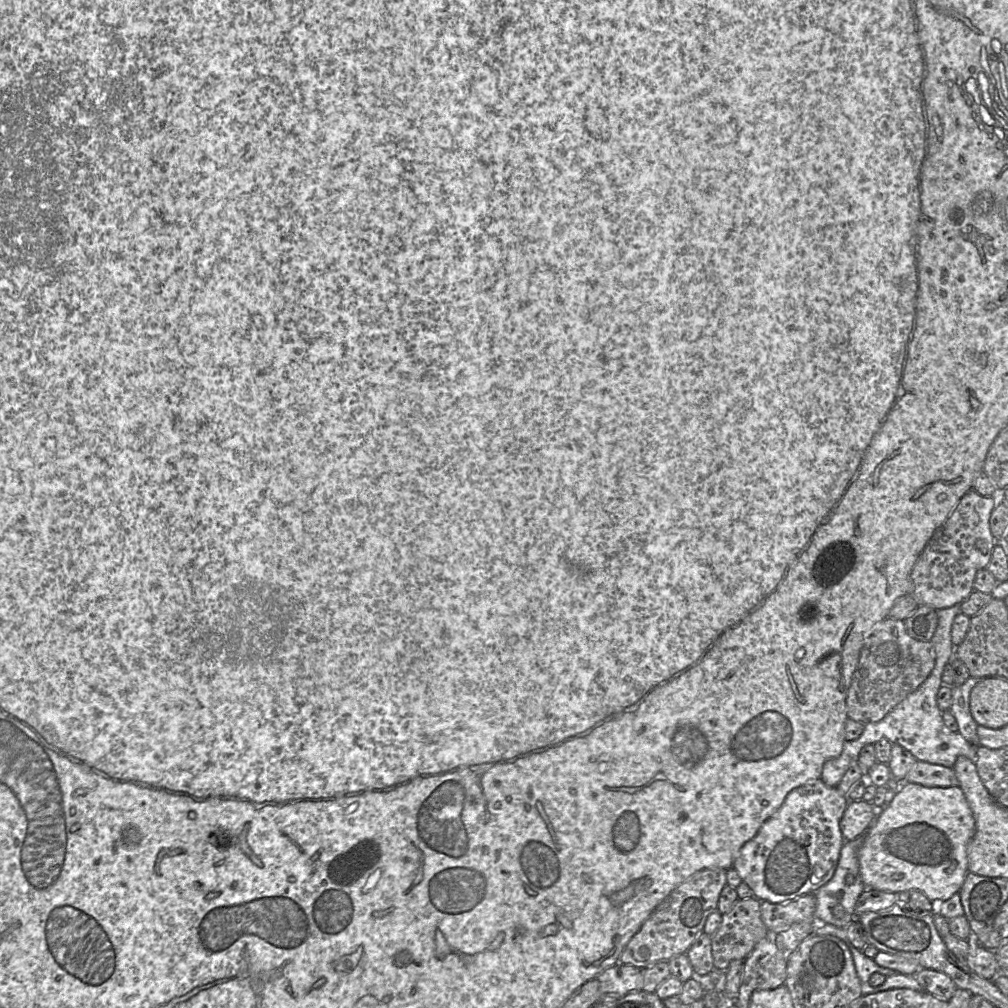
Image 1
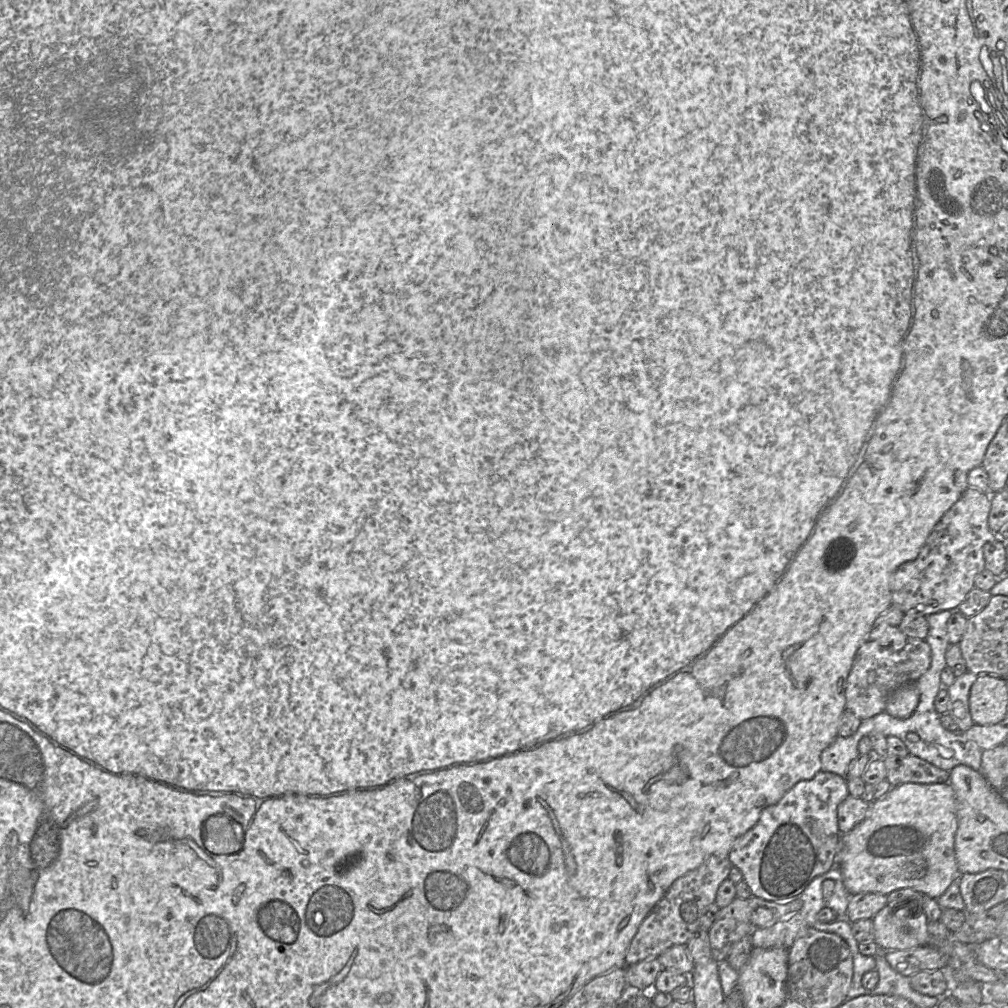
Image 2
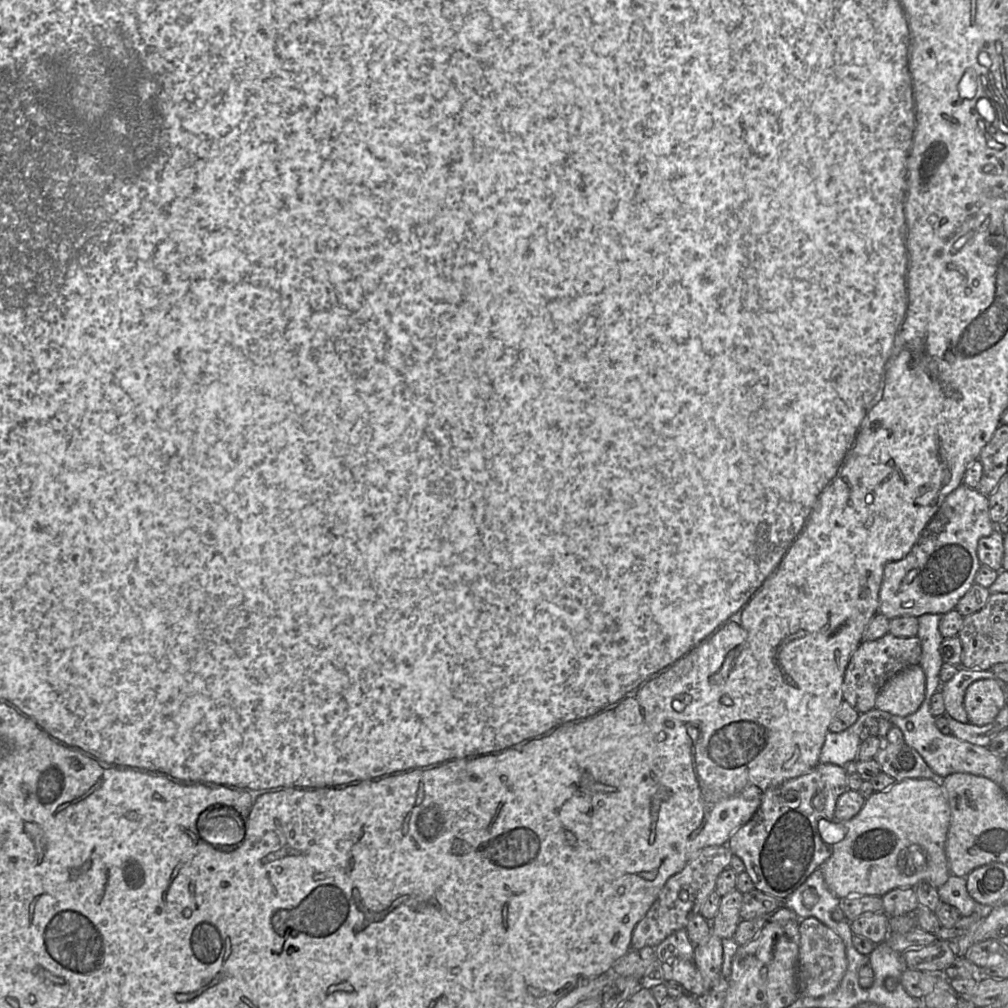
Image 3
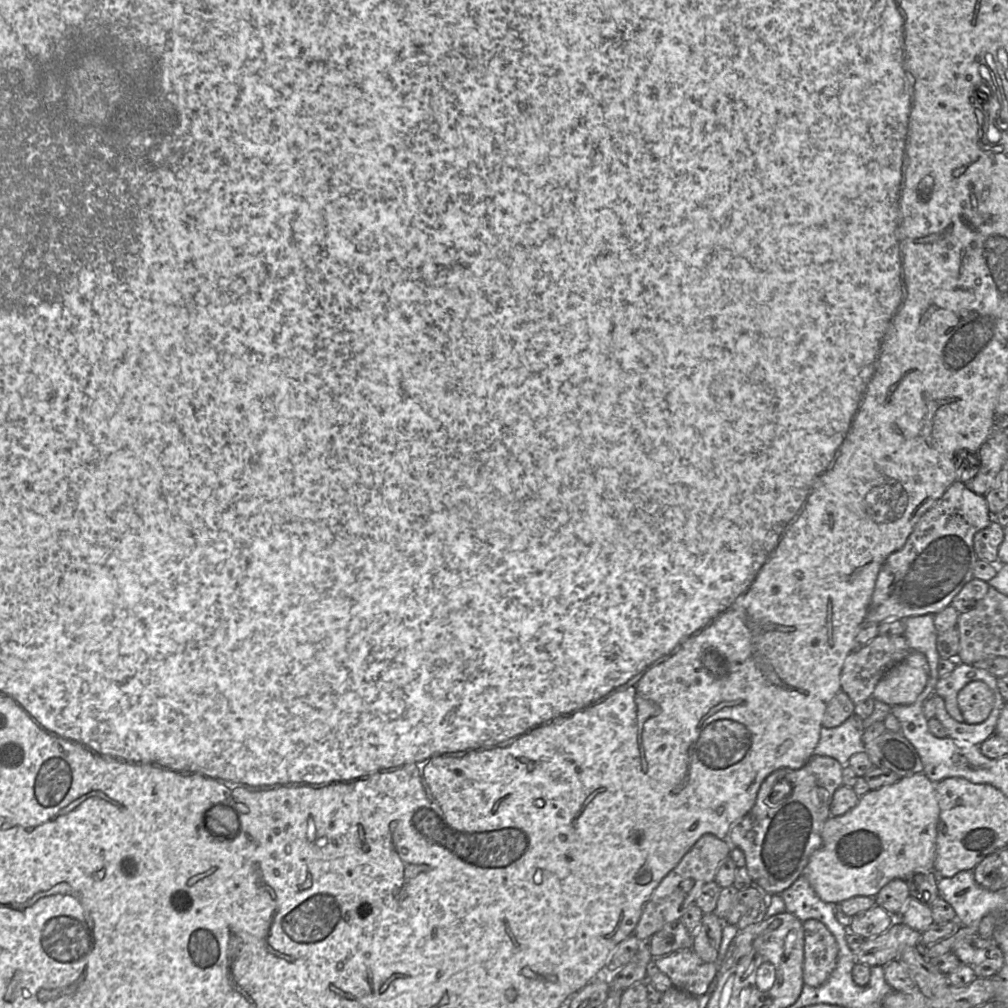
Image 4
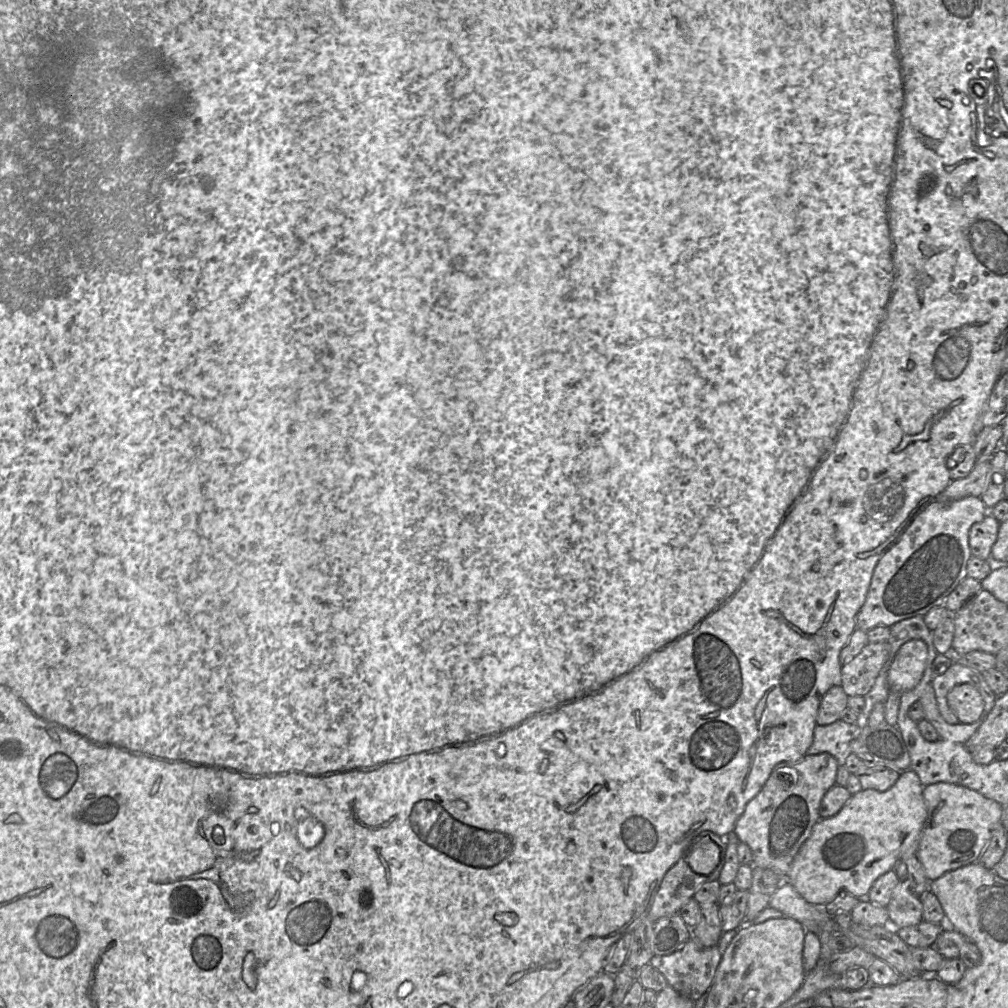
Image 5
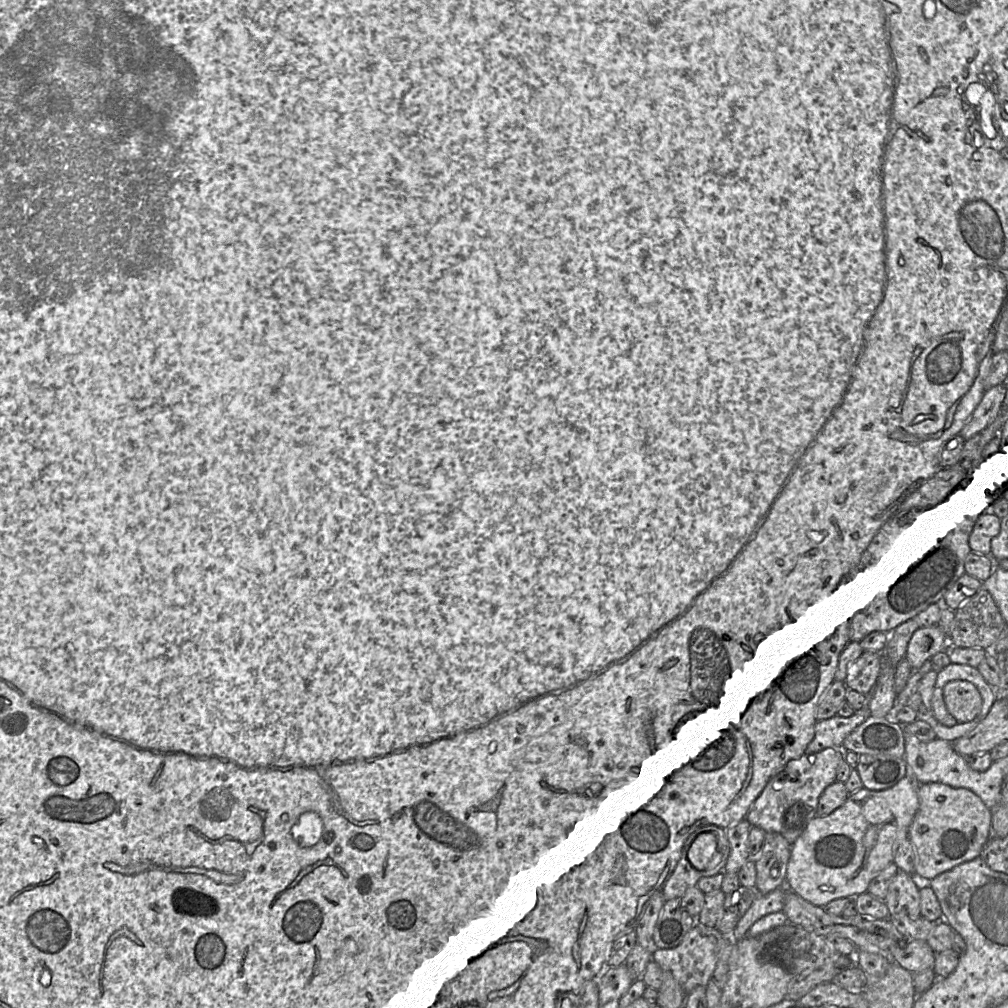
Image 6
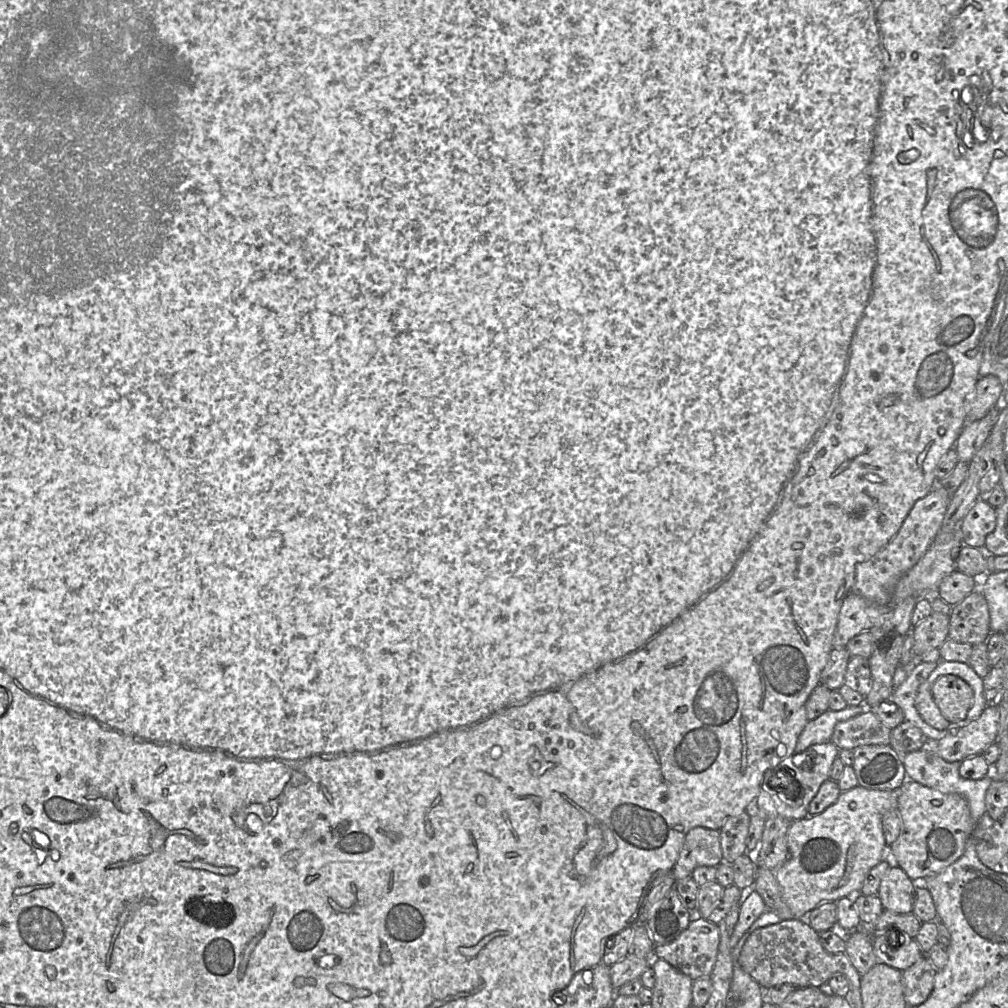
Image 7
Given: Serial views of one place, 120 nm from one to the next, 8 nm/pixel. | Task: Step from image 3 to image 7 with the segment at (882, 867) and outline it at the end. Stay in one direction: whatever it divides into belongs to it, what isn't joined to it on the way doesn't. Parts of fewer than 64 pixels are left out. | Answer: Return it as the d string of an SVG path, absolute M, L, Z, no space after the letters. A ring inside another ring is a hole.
M857 785L841 792L837 801L818 815L808 815L792 821L787 834L787 857L784 863L774 870L775 877L782 889L784 902L790 908L794 919L805 919L806 915L825 902L837 902L839 899L861 894L868 872L888 853L882 818L883 815L898 807L897 791L872 790Z

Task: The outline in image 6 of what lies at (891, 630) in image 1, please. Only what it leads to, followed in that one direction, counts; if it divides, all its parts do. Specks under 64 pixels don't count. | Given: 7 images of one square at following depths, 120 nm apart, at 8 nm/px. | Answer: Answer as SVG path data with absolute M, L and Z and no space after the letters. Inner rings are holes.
M863 651L847 669L844 681L847 688L870 694L882 668L882 653Z

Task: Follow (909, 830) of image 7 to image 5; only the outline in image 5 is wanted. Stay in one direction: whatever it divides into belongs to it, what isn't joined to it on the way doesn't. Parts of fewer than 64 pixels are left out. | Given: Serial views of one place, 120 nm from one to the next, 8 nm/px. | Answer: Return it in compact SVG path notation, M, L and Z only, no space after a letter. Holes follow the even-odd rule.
M947 782L925 785L923 798L927 819L916 856L926 877L933 881L949 871L977 862L991 839L993 829L1001 824L1002 806L974 790Z

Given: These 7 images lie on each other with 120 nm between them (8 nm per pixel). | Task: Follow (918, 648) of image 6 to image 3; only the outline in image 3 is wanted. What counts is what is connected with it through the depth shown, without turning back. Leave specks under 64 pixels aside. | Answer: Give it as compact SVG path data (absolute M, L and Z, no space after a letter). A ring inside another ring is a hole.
M921 666L908 667L893 676L881 689L875 707L906 717L916 712L925 697L926 677Z

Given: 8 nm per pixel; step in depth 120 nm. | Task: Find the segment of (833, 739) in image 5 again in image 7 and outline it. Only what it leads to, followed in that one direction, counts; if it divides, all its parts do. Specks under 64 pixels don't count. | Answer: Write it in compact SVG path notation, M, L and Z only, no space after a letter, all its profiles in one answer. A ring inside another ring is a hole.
M866 703L858 706L847 706L840 711L827 710L816 719L808 721L804 730L800 734L795 753L800 753L815 744L822 744L831 741L835 725L838 722L846 721L861 713L870 711Z

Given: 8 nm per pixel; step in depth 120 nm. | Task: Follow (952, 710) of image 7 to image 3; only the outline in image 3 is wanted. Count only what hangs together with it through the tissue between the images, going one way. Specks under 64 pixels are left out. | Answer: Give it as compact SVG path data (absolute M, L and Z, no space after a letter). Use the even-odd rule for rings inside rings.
M993 679L971 683L964 695L964 708L970 724L984 726L1006 705L1004 689Z

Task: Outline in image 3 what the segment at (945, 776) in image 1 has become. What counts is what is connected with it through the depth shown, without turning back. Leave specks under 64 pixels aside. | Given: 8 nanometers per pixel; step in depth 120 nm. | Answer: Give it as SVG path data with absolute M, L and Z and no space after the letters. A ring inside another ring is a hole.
M885 743L877 752L875 759L883 772L895 779L932 779L935 782L942 782L943 778L937 776L925 763L921 755L906 743L896 745Z

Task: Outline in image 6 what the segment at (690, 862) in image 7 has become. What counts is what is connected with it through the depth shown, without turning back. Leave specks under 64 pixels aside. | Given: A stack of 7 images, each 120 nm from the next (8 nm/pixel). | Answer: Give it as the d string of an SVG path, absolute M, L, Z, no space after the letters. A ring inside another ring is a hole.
M694 832L687 837L679 861L677 862L673 873L666 880L661 889L666 901L674 898L681 899L689 887L696 886L700 878L714 876L724 872L724 867L730 853L730 845L726 846L721 843L721 850L723 852L721 861L710 870L700 871L692 866L687 857L687 851L695 838Z

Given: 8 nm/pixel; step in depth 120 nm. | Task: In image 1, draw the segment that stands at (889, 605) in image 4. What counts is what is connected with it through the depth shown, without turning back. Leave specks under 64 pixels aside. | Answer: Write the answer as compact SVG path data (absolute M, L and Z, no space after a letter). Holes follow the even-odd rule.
M971 489L935 531L911 572L911 593L907 595L911 595L918 606L929 606L935 610L950 608L960 605L974 591L976 573L987 568L996 545L989 521L997 504L998 497L982 497ZM979 539L986 541L986 553L976 548Z

